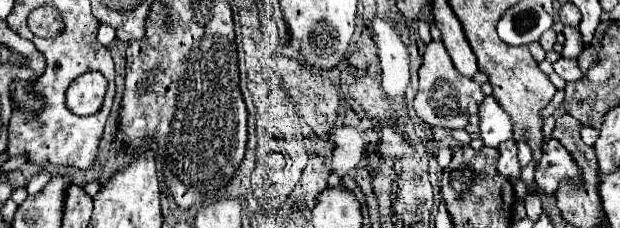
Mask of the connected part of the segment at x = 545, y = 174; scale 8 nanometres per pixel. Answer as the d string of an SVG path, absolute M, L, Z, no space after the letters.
M548 140L542 146L542 162L536 168L536 184L544 196L554 196L558 184L562 182L578 182L582 176L580 166L574 162L572 154L558 142Z

